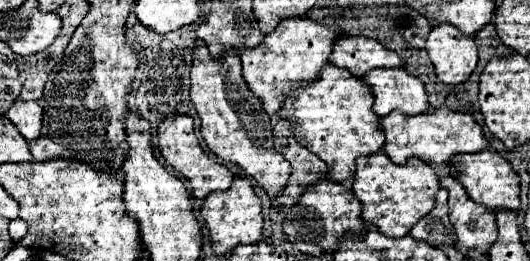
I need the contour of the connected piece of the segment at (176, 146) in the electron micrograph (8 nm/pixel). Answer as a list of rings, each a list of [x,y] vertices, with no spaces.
[[[177,114],[177,116],[173,116],[173,118],[165,118],[165,120],[159,124],[159,134],[157,134],[157,138],[159,138],[159,150],[161,150],[163,158],[165,158],[167,164],[171,164],[183,178],[189,180],[189,184],[191,184],[191,194],[193,194],[195,198],[205,198],[205,196],[209,196],[211,192],[217,192],[217,190],[227,190],[227,188],[233,184],[233,180],[235,180],[233,172],[231,172],[227,166],[223,166],[223,164],[211,160],[211,158],[203,152],[199,140],[197,140],[197,136],[195,136],[193,118],[191,118],[191,116]]]

